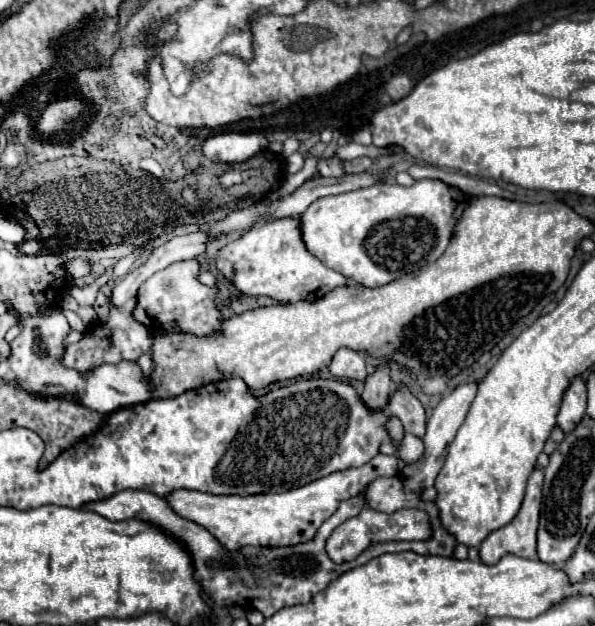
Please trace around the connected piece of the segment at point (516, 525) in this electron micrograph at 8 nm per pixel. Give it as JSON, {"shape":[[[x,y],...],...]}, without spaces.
{"shape":[[[536,468],[530,478],[528,478],[528,486],[526,486],[526,494],[520,506],[520,512],[516,514],[516,518],[494,530],[482,544],[480,544],[480,560],[484,564],[496,564],[504,554],[516,554],[522,558],[538,558],[536,554],[536,530],[538,530],[538,518],[540,518],[540,500],[542,500],[542,486],[544,481],[544,472],[540,468]]]}

